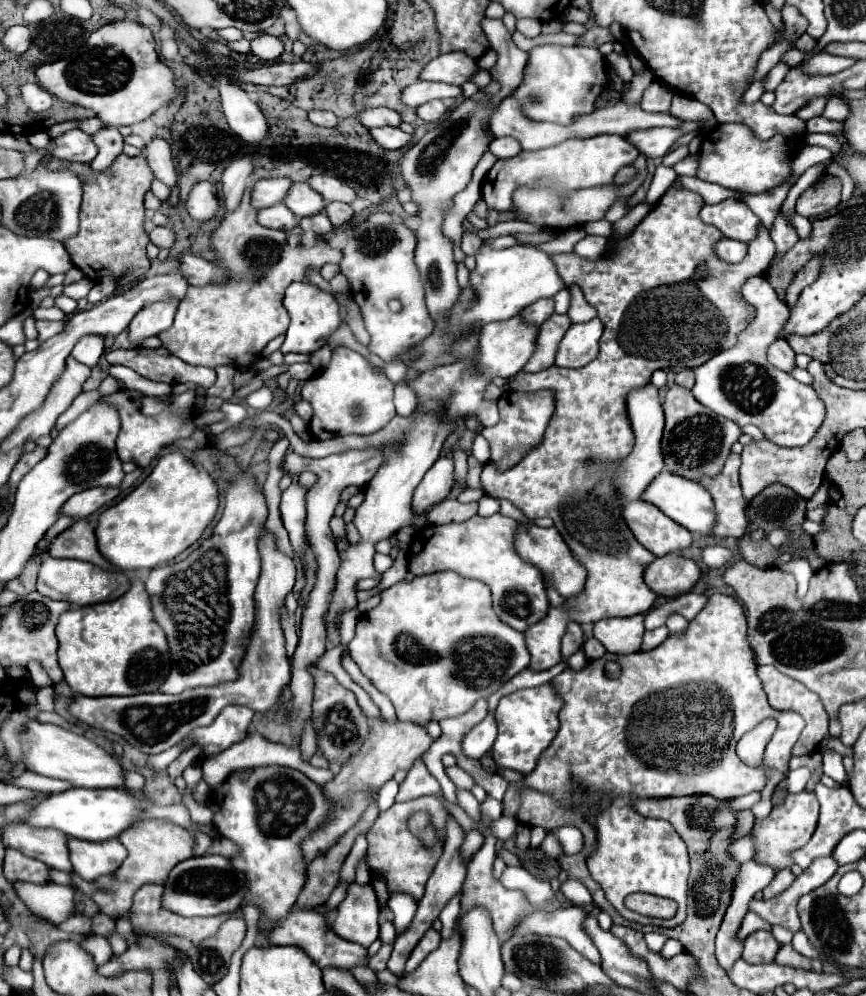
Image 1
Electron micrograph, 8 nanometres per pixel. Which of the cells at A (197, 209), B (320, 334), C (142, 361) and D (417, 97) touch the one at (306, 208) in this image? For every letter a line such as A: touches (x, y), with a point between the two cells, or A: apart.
A: apart
B: apart
C: apart
D: apart

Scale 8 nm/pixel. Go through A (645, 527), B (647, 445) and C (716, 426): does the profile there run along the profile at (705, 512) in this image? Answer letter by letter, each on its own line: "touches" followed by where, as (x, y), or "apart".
A: touches (667, 515)
B: touches (651, 482)
C: touches (681, 476)

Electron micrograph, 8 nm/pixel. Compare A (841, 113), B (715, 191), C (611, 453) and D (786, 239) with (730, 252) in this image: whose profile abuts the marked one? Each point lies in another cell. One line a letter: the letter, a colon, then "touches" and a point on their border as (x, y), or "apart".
A: apart
B: apart
C: touches (724, 260)
D: apart

